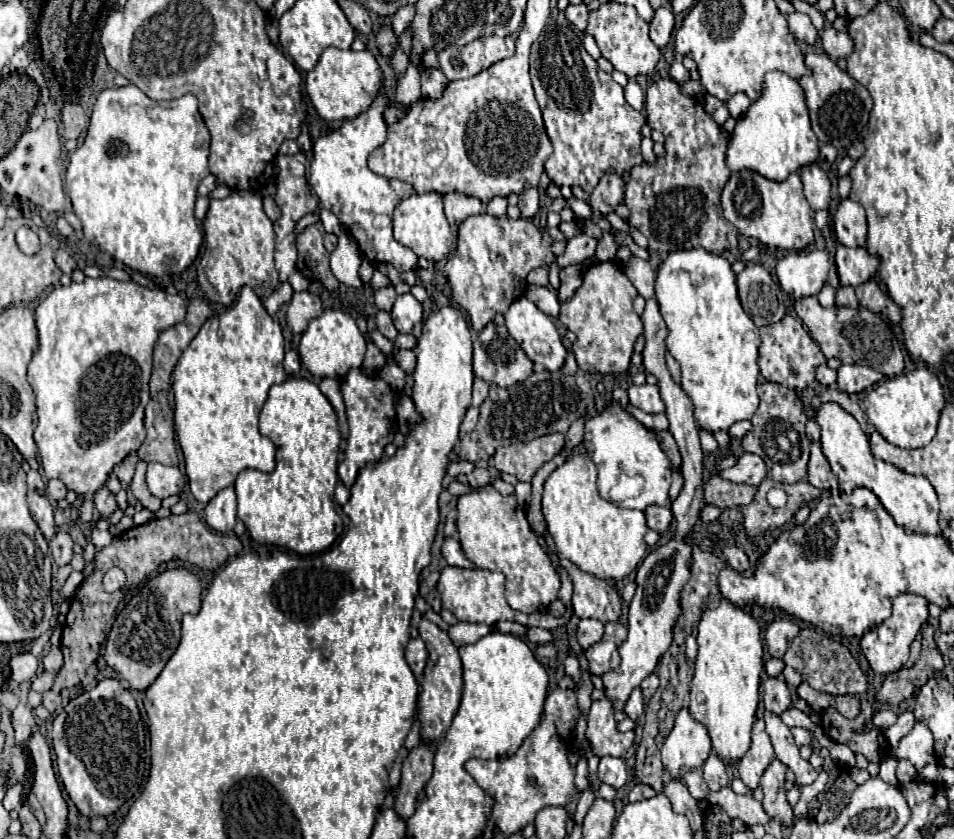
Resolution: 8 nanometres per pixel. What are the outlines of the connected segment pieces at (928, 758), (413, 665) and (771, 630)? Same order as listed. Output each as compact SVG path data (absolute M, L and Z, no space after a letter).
M916 722L916 726L912 728L912 732L906 734L900 740L900 744L898 744L898 748L896 748L894 754L896 754L898 760L900 758L910 760L916 766L916 770L920 770L926 764L934 762L934 748L932 748L932 744L934 744L932 732L924 724Z
M412 638L406 646L406 662L410 666L410 670L414 672L416 678L422 676L424 666L428 660L428 652L426 652L426 644L422 638Z
M782 618L782 620L776 620L768 626L766 630L766 646L768 646L768 652L772 656L784 656L784 652L788 650L790 642L796 638L796 634L800 632L798 624L790 618Z

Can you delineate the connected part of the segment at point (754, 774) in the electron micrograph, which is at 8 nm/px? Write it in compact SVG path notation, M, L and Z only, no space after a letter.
M756 720L756 724L752 726L752 746L738 762L740 780L750 790L758 788L760 778L772 760L774 760L774 750L772 750L768 734L764 730L764 720Z

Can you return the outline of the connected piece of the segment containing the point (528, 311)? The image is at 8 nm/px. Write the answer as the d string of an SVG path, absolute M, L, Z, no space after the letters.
M518 298L512 302L512 306L508 308L508 312L504 314L506 316L506 326L508 326L508 332L510 336L520 344L520 348L526 352L526 356L534 362L534 364L540 364L544 370L548 372L556 372L562 368L564 360L566 360L566 348L562 344L562 338L560 338L560 332L556 328L556 324L552 322L550 316L546 316L544 312L540 312L536 308L536 304L532 304L528 298Z

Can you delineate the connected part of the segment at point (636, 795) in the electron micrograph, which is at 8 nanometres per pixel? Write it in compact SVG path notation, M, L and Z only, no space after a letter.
M639 783L632 788L631 792L629 793L628 800L629 802L633 803L654 797L655 795L656 792L650 786Z

